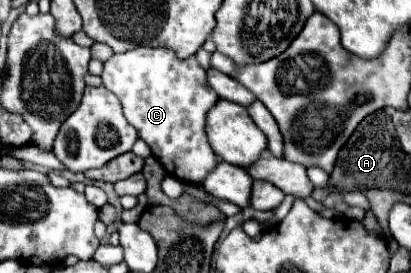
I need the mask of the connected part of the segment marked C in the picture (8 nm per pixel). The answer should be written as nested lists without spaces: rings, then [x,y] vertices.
[[[136,47],[112,55],[104,63],[102,81],[120,99],[124,117],[138,129],[166,173],[184,183],[202,185],[204,177],[218,165],[218,155],[208,143],[204,125],[208,111],[220,97],[208,85],[206,69],[196,57],[180,61],[172,49]]]

